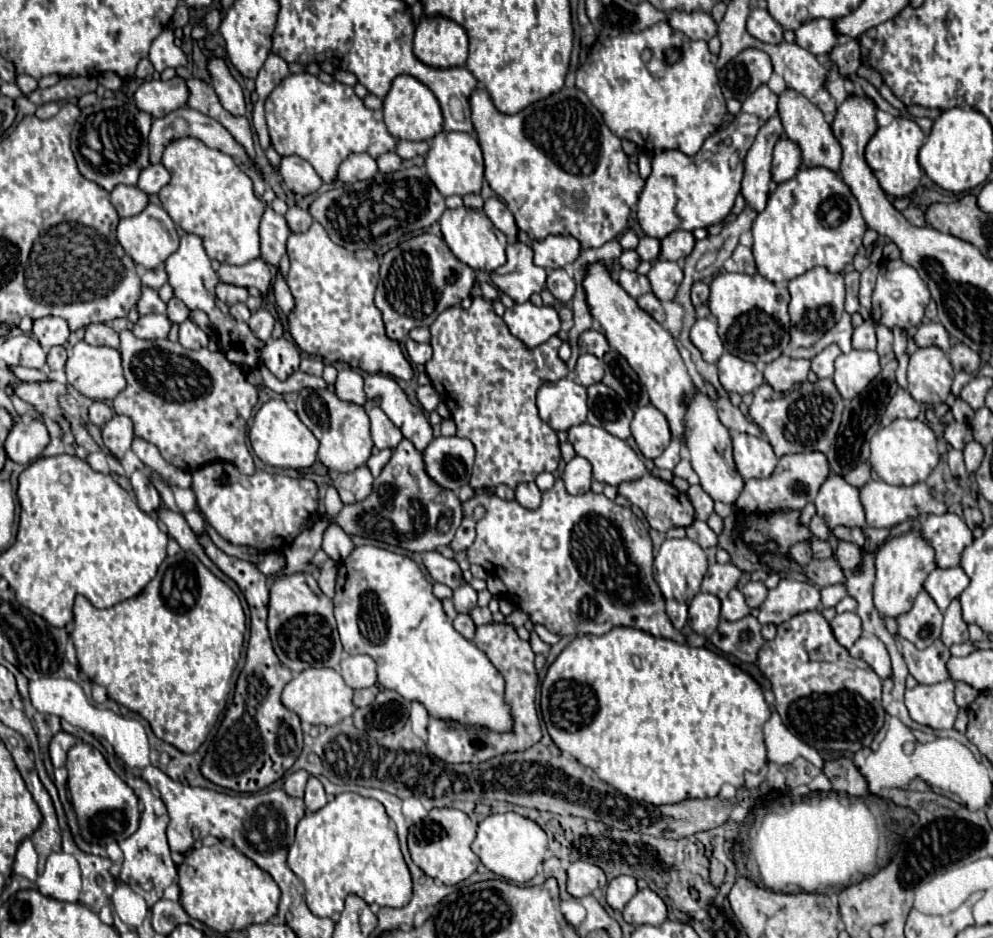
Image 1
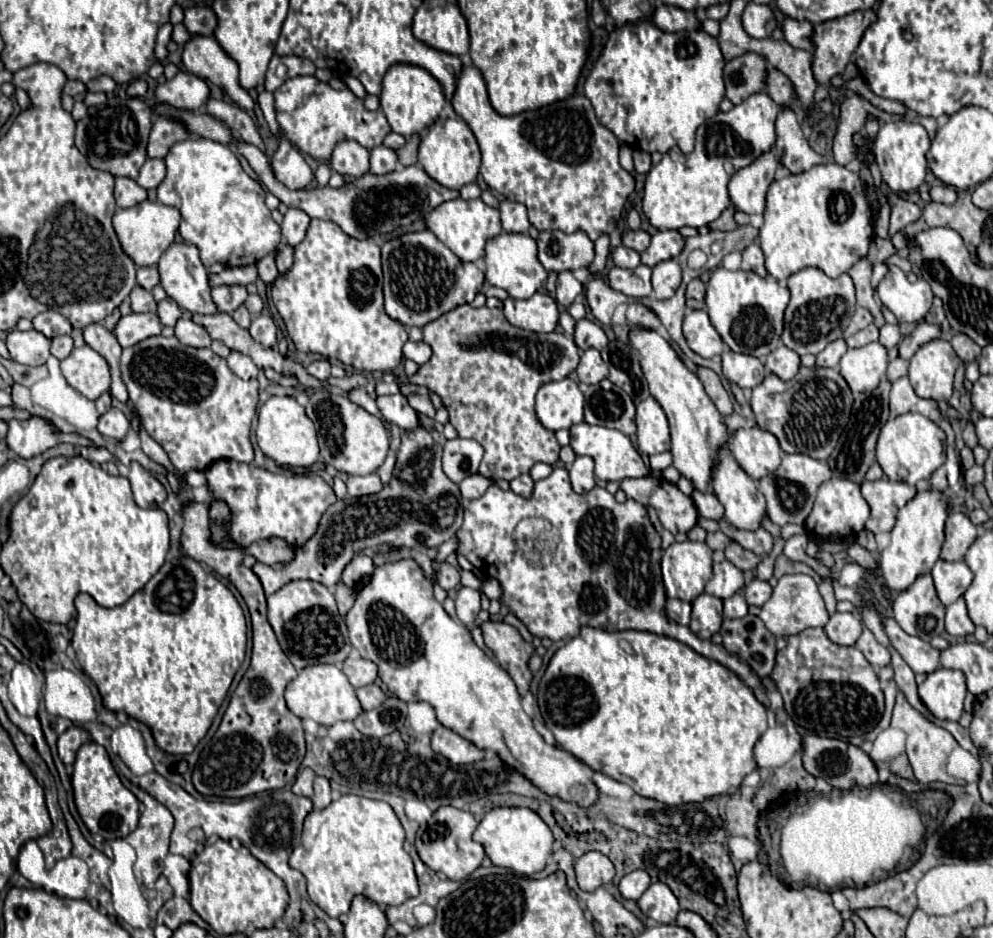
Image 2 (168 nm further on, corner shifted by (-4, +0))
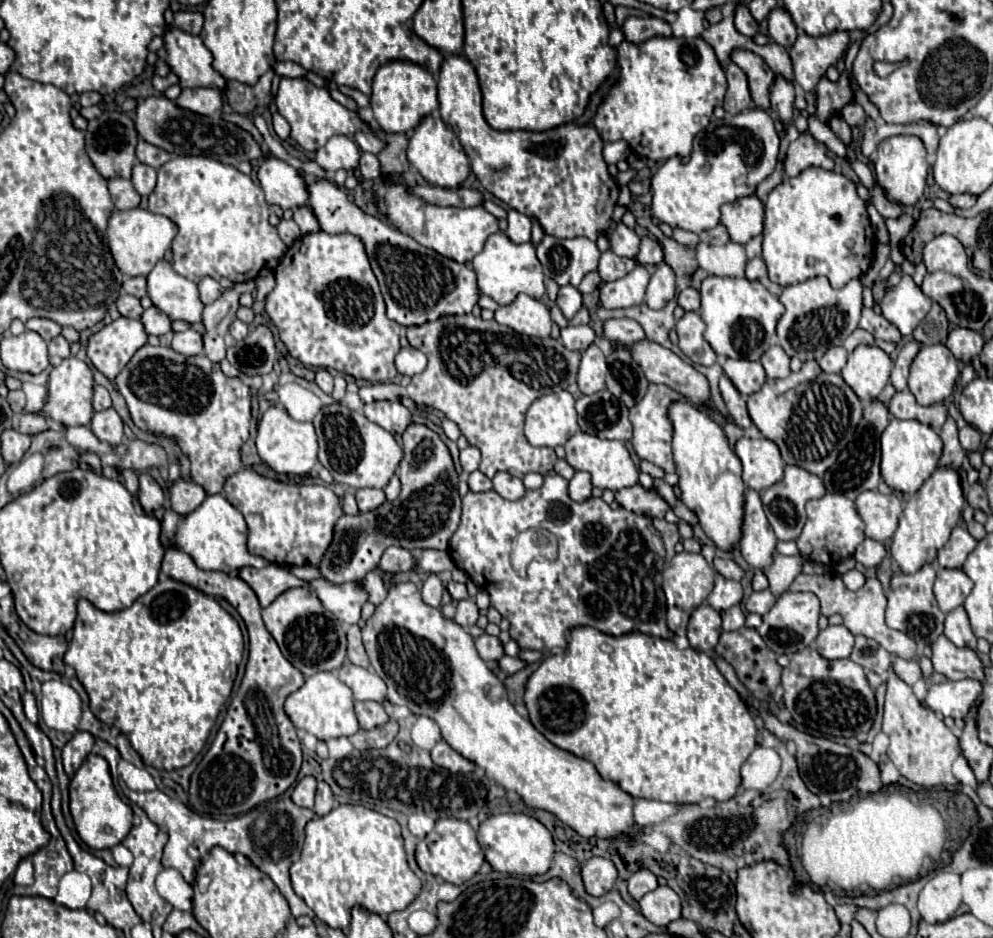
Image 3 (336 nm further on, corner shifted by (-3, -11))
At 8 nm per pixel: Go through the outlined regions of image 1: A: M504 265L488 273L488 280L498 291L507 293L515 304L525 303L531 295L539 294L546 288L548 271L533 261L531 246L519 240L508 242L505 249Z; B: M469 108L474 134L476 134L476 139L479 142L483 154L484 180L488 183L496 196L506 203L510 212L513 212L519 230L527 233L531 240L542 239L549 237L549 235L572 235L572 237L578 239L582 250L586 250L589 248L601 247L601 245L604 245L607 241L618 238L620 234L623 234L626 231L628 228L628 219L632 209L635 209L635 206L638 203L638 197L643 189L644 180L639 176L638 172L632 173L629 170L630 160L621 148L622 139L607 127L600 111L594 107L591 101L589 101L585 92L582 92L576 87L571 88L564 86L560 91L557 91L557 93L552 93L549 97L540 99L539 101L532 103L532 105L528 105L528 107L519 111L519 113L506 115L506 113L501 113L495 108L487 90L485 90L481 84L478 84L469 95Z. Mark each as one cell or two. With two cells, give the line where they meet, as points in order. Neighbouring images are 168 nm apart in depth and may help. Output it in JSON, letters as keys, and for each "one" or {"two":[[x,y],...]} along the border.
{"A":"one","B":"one"}

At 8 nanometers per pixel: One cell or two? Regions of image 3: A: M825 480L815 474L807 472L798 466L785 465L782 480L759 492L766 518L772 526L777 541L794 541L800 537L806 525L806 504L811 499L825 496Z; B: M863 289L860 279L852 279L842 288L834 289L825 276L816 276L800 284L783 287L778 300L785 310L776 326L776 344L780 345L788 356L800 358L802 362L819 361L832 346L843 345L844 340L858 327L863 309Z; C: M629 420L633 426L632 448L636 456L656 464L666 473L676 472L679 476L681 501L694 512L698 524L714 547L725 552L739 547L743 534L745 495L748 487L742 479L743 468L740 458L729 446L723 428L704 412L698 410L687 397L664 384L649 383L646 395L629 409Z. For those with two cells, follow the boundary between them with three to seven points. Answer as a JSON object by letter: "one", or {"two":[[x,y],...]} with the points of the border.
{"A":"one","B":"one","C":{"two":[[686,401],[675,401],[667,409],[672,425],[672,459],[677,472]]}}

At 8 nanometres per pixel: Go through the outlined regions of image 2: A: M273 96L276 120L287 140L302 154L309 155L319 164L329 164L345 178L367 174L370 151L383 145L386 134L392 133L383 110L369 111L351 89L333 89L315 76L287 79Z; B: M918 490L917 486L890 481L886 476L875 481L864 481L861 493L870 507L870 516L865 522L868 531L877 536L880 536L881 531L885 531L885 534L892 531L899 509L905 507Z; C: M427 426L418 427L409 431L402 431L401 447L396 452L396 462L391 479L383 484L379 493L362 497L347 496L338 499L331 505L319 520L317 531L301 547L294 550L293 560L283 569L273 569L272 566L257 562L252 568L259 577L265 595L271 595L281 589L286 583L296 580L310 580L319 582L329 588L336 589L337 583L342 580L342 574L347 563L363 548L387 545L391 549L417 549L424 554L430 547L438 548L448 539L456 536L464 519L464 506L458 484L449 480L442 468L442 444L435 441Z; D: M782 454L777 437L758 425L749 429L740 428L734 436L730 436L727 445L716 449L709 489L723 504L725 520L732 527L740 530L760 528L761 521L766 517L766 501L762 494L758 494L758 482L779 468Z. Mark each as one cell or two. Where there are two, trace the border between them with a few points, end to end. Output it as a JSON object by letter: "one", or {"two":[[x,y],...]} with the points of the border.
{"A":{"two":[[369,152],[355,140],[341,140],[332,148],[329,164]]},"B":"one","C":"one","D":{"two":[[727,445],[736,462],[757,482]]}}

